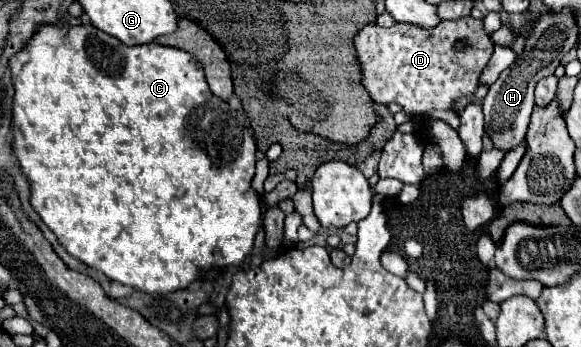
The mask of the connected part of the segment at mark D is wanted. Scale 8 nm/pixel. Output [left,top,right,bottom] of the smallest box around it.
[353,17,493,137]

